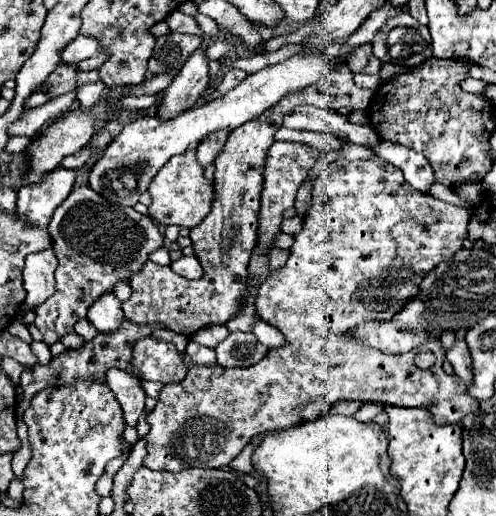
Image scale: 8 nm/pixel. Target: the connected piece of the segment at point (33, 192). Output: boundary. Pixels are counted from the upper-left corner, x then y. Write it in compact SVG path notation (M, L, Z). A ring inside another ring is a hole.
M56 168L52 174L44 178L42 184L36 186L22 186L18 190L16 214L26 222L46 228L54 210L66 200L72 192L74 180L78 170Z

